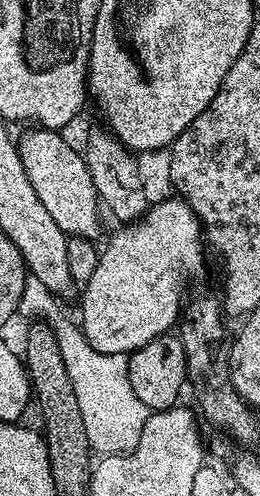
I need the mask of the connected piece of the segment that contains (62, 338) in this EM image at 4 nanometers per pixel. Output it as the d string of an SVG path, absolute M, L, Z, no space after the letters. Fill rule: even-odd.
M33 275L24 281L23 293L17 312L29 319L39 319L54 333L61 350L63 365L74 385L75 396L86 426L87 439L99 454L124 454L132 451L142 435L142 428L149 417L146 405L130 386L128 355L101 353L94 349L79 324L60 309L61 303L49 293L46 285Z

